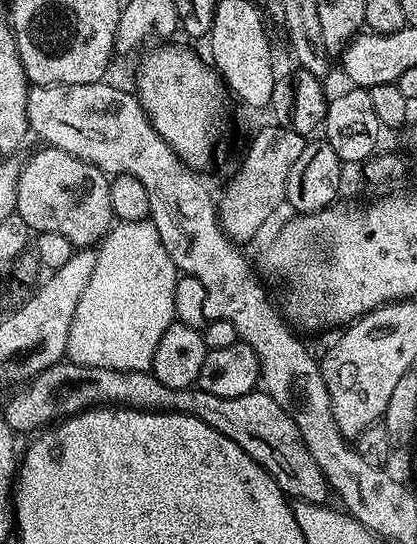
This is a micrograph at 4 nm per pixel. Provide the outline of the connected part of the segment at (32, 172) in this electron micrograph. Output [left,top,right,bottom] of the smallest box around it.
[17,146,114,248]

